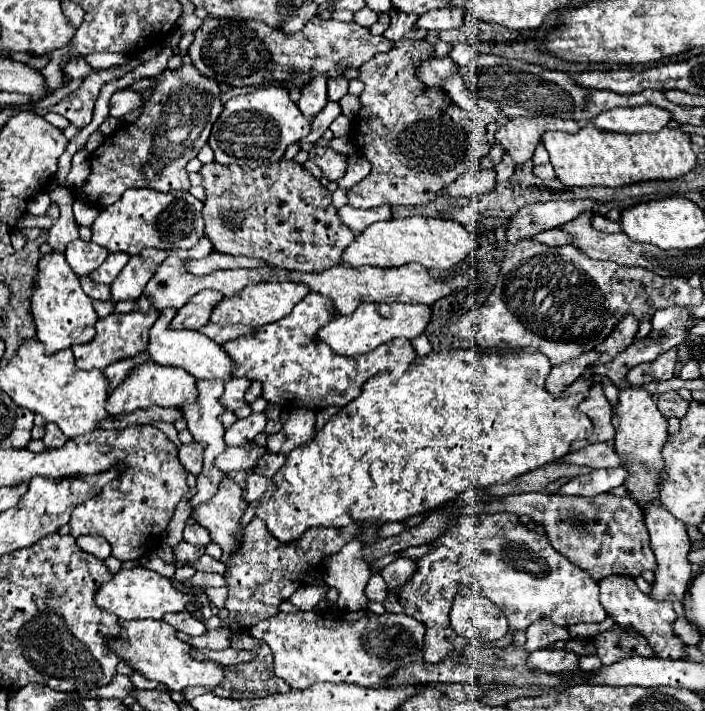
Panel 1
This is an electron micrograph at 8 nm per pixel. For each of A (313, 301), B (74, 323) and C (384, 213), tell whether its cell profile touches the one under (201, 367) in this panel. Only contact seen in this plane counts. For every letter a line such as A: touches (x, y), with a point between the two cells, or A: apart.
A: touches (231, 360)
B: apart
C: apart

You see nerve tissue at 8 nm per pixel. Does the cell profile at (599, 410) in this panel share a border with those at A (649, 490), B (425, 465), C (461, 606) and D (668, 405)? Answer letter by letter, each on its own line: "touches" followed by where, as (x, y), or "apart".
A: touches (612, 424)
B: touches (583, 412)
C: apart
D: apart

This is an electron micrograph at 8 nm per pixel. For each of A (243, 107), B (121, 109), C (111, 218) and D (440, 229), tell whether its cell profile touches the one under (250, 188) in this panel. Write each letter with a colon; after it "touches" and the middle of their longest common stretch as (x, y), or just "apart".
A: touches (247, 166)
B: apart
C: touches (203, 218)
D: touches (344, 250)

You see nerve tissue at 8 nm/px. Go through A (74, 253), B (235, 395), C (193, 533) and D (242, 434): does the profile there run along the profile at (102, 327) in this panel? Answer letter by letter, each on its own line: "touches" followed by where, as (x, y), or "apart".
A: apart
B: apart
C: apart
D: apart

